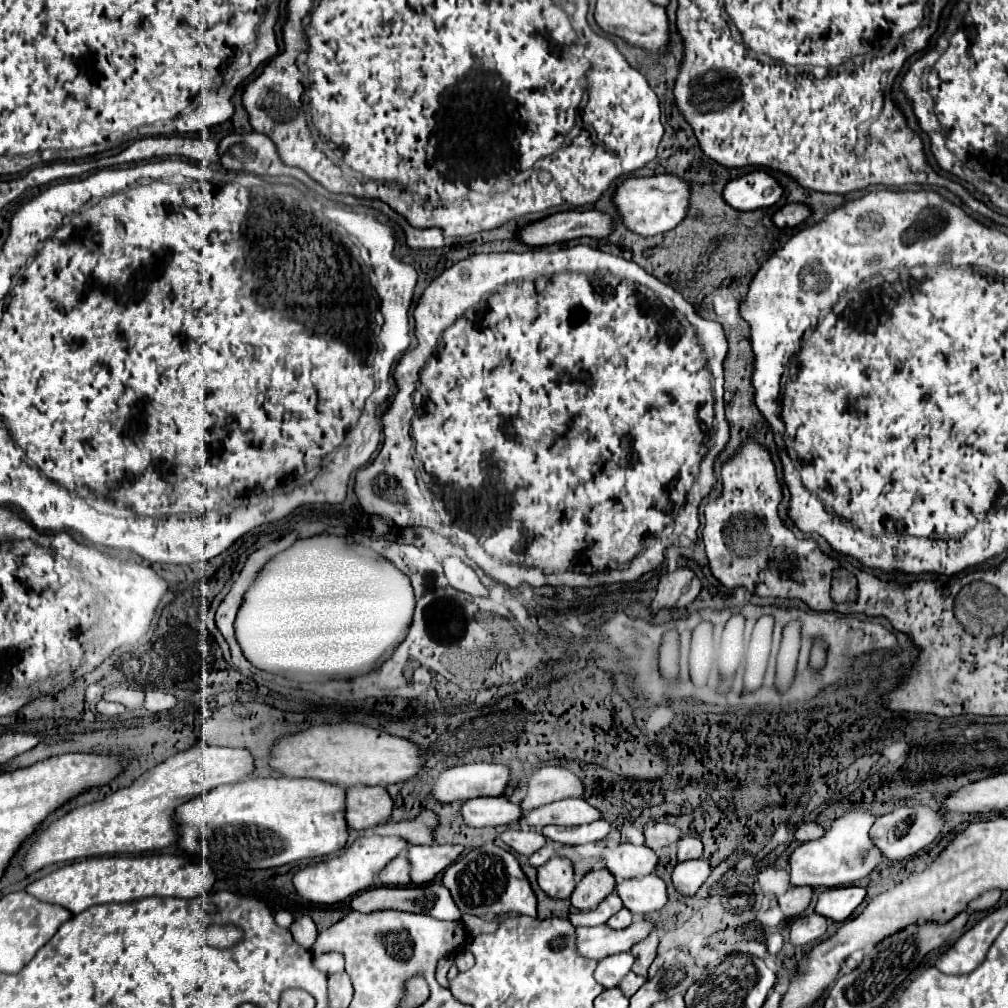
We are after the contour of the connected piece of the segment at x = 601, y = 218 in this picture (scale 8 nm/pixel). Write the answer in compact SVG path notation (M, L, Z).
M568 210L552 214L520 230L518 238L528 246L546 246L574 238L608 238L614 232L614 218L600 210Z

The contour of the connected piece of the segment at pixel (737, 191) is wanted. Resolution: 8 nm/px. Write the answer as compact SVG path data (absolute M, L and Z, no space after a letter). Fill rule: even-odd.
M754 170L730 180L724 188L724 200L736 210L758 210L774 206L784 194L776 178L764 170Z

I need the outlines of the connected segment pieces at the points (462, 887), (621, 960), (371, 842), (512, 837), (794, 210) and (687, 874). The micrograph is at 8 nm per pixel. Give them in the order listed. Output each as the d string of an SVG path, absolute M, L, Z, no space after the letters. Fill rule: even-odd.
M482 846L476 850L470 850L462 858L458 858L454 864L450 864L442 876L442 884L450 890L456 906L464 914L474 914L482 918L490 916L502 916L520 912L526 916L536 916L536 896L530 888L530 882L526 880L518 860L514 854L500 846Z
M620 952L620 954L608 956L598 962L598 968L594 970L594 978L604 988L614 988L632 970L632 964L634 964L634 956L630 952Z
M360 836L356 838L346 852L322 860L318 864L308 864L298 870L292 878L292 884L298 896L316 902L316 904L336 904L346 900L352 894L368 890L374 884L374 874L378 874L392 858L406 848L406 840L398 836Z
M506 830L502 832L502 842L508 844L514 852L530 856L544 846L544 836L538 832L522 832L522 830Z
M786 204L774 214L774 224L780 228L794 228L806 222L806 218L812 214L812 208L808 204Z
M696 858L696 860L678 862L676 868L674 868L674 874L672 874L672 882L674 882L674 888L680 894L692 896L706 882L708 876L710 876L708 860L706 858Z

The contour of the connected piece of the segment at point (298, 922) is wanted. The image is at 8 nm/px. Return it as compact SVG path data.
M300 916L300 918L296 918L294 924L290 926L290 932L292 932L294 940L296 940L300 946L304 946L304 948L310 948L310 946L314 944L314 940L316 940L316 934L318 934L316 924L312 922L310 916Z

